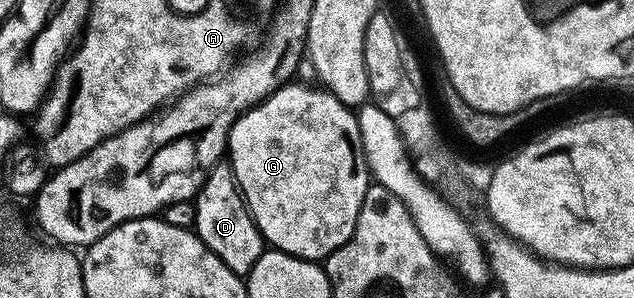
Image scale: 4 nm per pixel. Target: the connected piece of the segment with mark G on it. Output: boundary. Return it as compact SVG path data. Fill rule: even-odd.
M288 82L283 87L276 88L270 96L265 97L264 100L260 100L258 104L252 105L242 116L235 119L235 125L231 127L231 132L227 136L226 155L229 157L229 163L235 175L239 193L243 195L243 200L247 204L249 214L253 218L257 230L262 234L264 241L274 251L293 254L302 260L323 262L326 261L328 256L333 254L333 250L337 250L341 246L345 246L345 242L349 242L349 238L357 226L357 214L361 214L361 202L365 202L365 190L369 183L367 155L363 152L358 115L348 105L342 104L326 88L322 86L306 88L303 84L295 83Z

